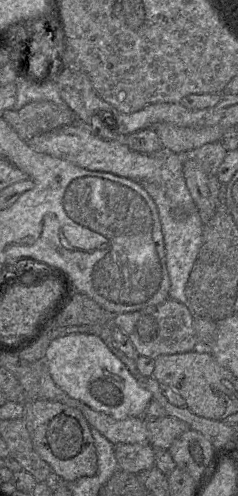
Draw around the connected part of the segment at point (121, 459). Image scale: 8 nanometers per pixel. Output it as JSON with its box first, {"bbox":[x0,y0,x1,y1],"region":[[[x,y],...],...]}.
{"bbox":[114,443,155,474],"region":[[[120,443],[114,445],[119,469],[138,474],[155,466],[155,449],[149,443]]]}

